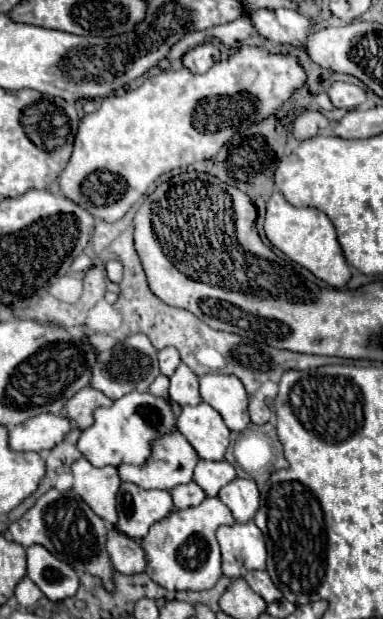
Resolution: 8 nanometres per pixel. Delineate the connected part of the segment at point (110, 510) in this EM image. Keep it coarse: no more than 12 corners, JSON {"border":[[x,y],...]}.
{"border":[[71,467],[75,491],[107,523],[117,523],[115,467]]}

